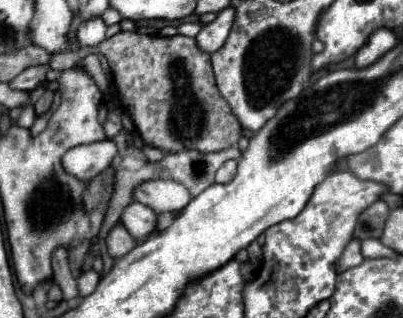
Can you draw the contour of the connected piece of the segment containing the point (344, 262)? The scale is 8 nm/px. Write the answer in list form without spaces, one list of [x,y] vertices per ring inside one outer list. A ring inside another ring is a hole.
[[[352,239],[352,241],[346,245],[342,257],[338,259],[338,267],[336,267],[336,269],[338,269],[338,271],[344,271],[344,269],[350,269],[350,267],[360,265],[360,261],[364,261],[362,251],[360,251],[360,241]]]

